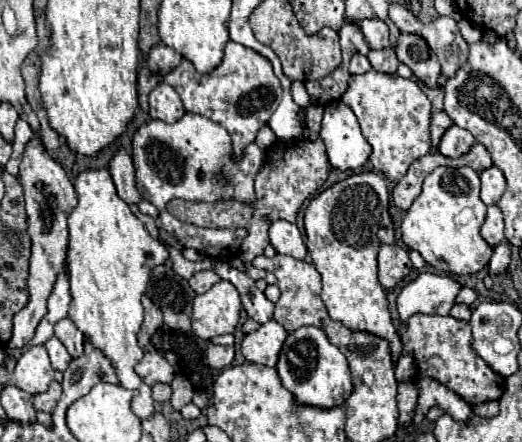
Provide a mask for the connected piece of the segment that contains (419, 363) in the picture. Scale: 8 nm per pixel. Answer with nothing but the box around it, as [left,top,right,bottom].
[400,314,506,406]

